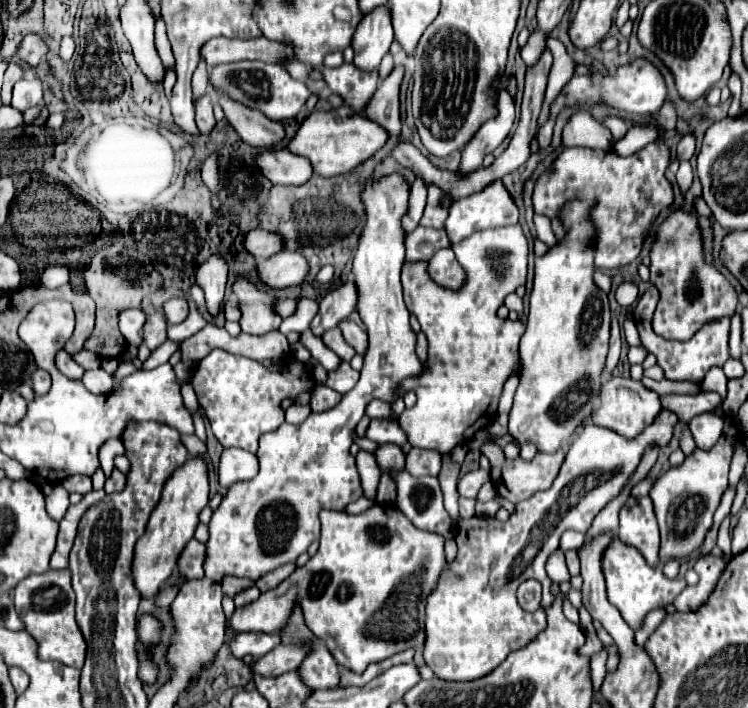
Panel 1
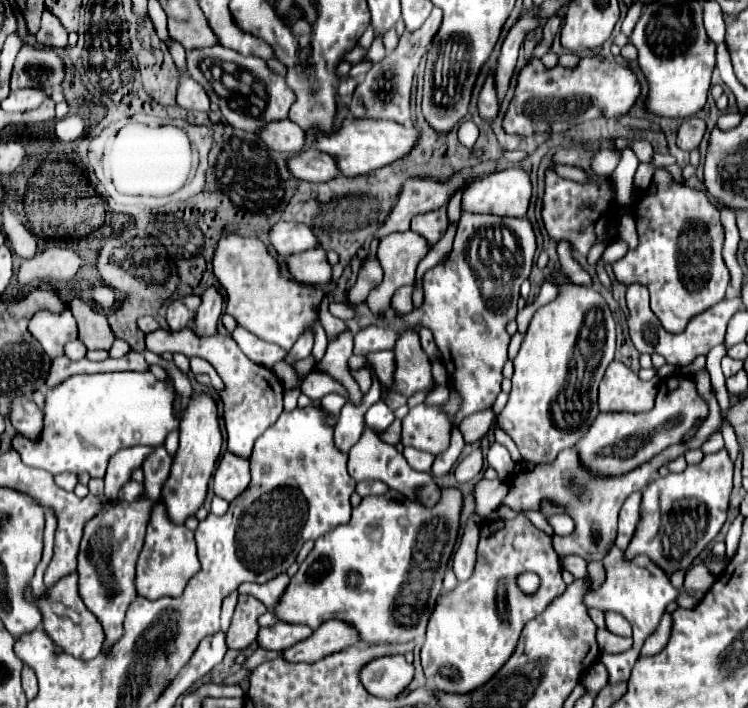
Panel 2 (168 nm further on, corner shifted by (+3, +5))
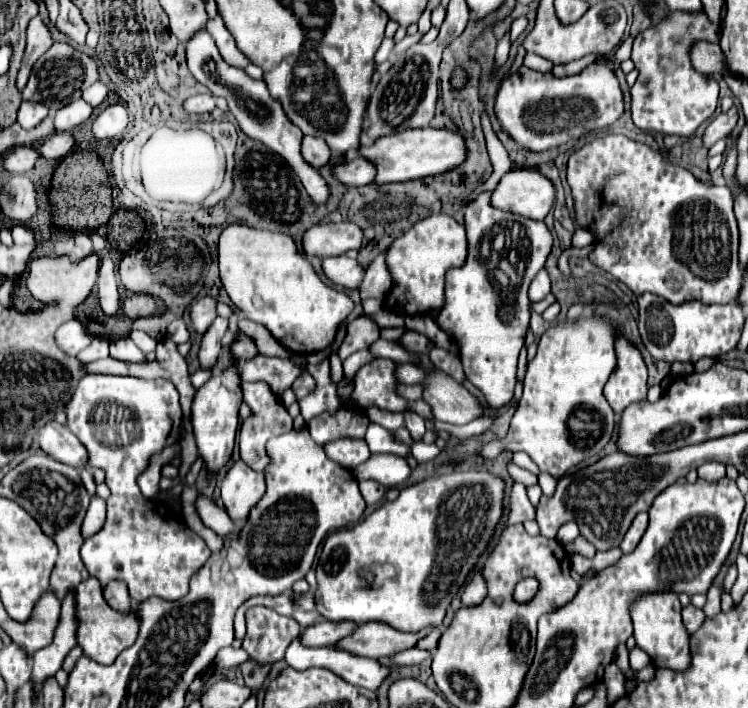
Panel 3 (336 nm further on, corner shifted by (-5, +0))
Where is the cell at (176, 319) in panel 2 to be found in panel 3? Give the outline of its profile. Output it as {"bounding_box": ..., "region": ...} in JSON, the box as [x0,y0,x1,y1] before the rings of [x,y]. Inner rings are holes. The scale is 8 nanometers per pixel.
{"bounding_box":[190,296,216,334],"region":[[[204,296],[190,306],[190,322],[198,334],[204,334],[214,318],[216,318],[216,300],[214,298]]]}

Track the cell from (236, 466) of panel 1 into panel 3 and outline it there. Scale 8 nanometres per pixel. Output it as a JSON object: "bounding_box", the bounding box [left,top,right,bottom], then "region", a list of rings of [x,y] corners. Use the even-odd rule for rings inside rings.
{"bounding_box":[220,460,266,520],"region":[[[238,460],[232,464],[228,474],[224,476],[220,490],[222,490],[222,502],[230,518],[244,520],[250,508],[262,498],[266,484],[264,484],[262,472],[254,472],[250,466]]]}

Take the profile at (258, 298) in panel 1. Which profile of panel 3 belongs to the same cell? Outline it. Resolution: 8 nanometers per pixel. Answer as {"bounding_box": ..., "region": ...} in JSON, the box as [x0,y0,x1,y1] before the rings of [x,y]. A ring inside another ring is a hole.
{"bounding_box":[218,224,354,354],"region":[[[230,224],[218,242],[218,264],[220,264],[220,280],[224,284],[226,294],[238,308],[238,312],[270,330],[270,334],[286,346],[294,354],[312,354],[318,350],[324,350],[332,338],[336,336],[338,324],[352,312],[354,302],[342,292],[328,284],[324,284],[306,256],[300,251],[291,236],[268,232],[268,230],[256,230],[244,224]]]}

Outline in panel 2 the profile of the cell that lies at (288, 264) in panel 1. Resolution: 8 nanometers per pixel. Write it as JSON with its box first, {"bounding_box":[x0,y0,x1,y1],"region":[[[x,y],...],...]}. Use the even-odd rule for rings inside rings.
{"bounding_box":[288,247,332,285],"region":[[[320,247],[288,257],[288,267],[294,279],[306,285],[324,285],[332,279],[332,265]]]}

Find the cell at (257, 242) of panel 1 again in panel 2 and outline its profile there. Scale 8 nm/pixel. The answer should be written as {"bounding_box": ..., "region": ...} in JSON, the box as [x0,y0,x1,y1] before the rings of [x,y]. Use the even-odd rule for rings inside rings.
{"bounding_box":[270,221,320,257],"region":[[[286,221],[274,225],[274,229],[270,231],[270,241],[278,251],[278,255],[282,257],[296,255],[320,245],[320,239],[312,227],[304,223],[286,223]]]}

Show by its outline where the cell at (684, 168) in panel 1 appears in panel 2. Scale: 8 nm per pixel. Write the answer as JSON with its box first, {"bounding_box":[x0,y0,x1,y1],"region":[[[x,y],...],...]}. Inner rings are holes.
{"bounding_box":[612,169,730,333],"region":[[[660,169],[652,177],[652,185],[656,187],[656,193],[646,193],[638,199],[638,203],[632,209],[632,215],[636,219],[636,233],[638,233],[638,247],[628,249],[628,253],[612,263],[614,275],[618,283],[632,285],[640,283],[650,291],[650,303],[658,319],[670,333],[678,333],[686,329],[690,317],[702,313],[704,309],[710,309],[718,301],[724,299],[726,287],[730,283],[728,267],[722,259],[722,245],[724,245],[724,227],[720,223],[720,211],[710,201],[704,189],[690,187],[684,181],[676,181],[670,171]]]}

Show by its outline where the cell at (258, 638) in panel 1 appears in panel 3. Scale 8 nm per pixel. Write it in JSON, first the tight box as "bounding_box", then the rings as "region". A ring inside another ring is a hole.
{"bounding_box":[300,620,356,646],"region":[[[318,620],[316,624],[302,628],[300,638],[304,646],[330,646],[348,636],[356,628],[354,622],[328,622]]]}

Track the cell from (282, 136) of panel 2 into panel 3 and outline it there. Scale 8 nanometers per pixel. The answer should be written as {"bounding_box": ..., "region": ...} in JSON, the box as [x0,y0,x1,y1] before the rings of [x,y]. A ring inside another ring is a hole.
{"bounding_box":[302,136,332,168],"region":[[[318,136],[302,138],[302,158],[306,158],[306,162],[310,162],[310,166],[322,168],[330,162],[330,156],[332,156],[332,152],[322,138],[318,138]]]}

